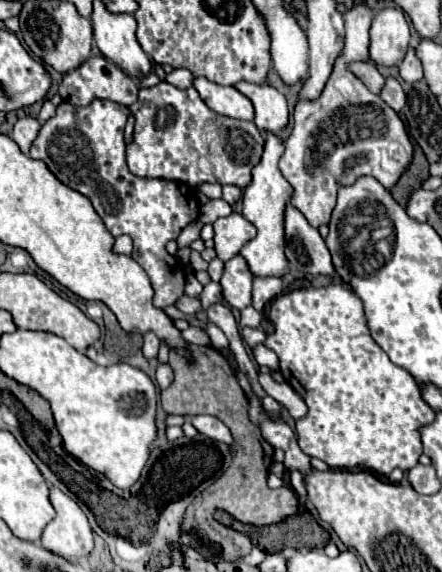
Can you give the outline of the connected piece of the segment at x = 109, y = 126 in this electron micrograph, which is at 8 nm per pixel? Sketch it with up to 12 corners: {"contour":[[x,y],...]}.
{"contour":[[61,102],[29,156],[129,234],[153,304],[183,296],[165,244],[197,220],[193,188],[137,178],[127,106]]}

